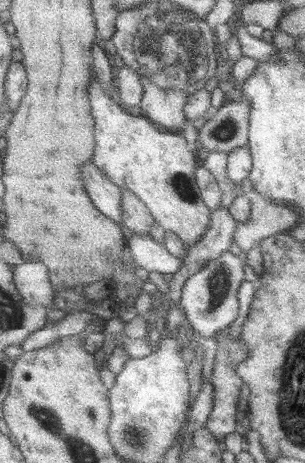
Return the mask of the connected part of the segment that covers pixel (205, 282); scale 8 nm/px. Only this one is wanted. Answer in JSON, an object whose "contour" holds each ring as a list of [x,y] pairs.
{"contour":[[[229,250],[223,257],[211,259],[207,267],[203,267],[201,272],[189,278],[181,302],[188,313],[189,321],[199,334],[207,338],[215,338],[217,332],[225,330],[239,318],[239,310],[241,310],[239,290],[247,280],[247,266],[249,266],[249,258]]]}

